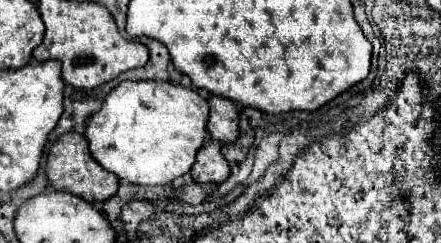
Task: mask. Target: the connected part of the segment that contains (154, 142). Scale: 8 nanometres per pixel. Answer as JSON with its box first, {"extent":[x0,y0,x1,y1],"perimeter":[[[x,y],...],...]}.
{"extent":[85,81,209,185],"perimeter":[[[123,81],[107,93],[103,107],[87,119],[85,139],[89,141],[91,157],[121,181],[133,185],[169,185],[175,177],[185,175],[195,163],[195,155],[207,137],[207,113],[209,105],[195,89],[169,81]]]}

